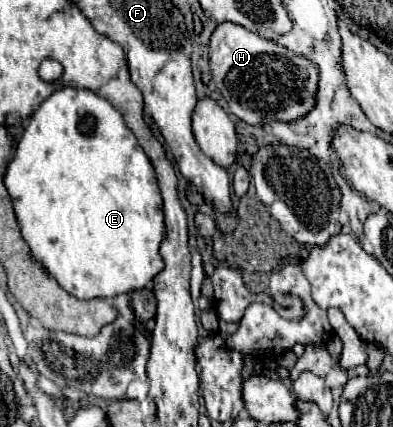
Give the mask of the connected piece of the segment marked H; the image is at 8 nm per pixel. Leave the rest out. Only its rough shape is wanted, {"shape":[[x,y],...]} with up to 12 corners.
{"shape":[[219,23],[215,85],[251,125],[315,107],[317,67]]}

